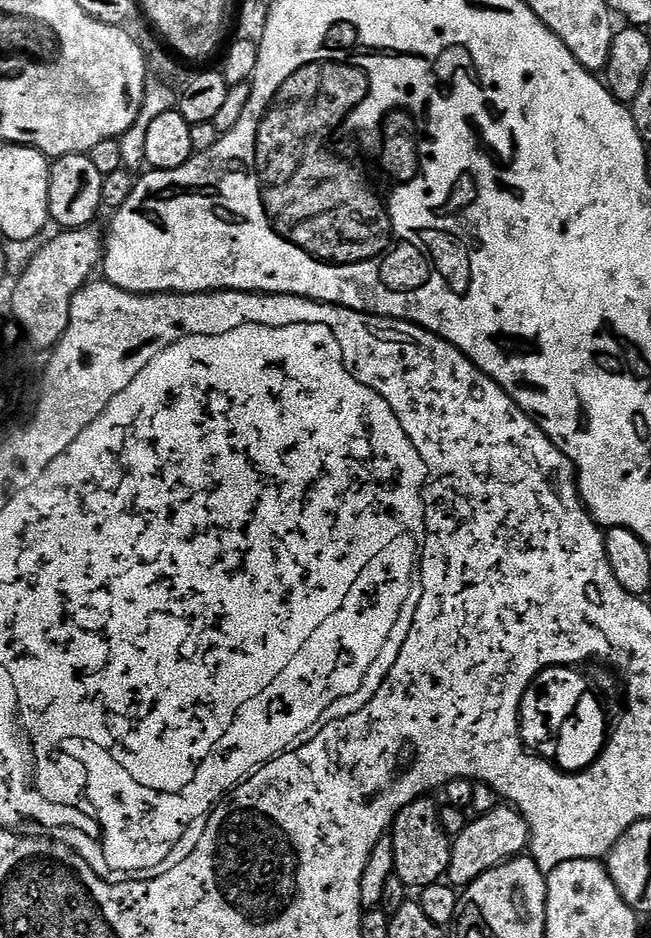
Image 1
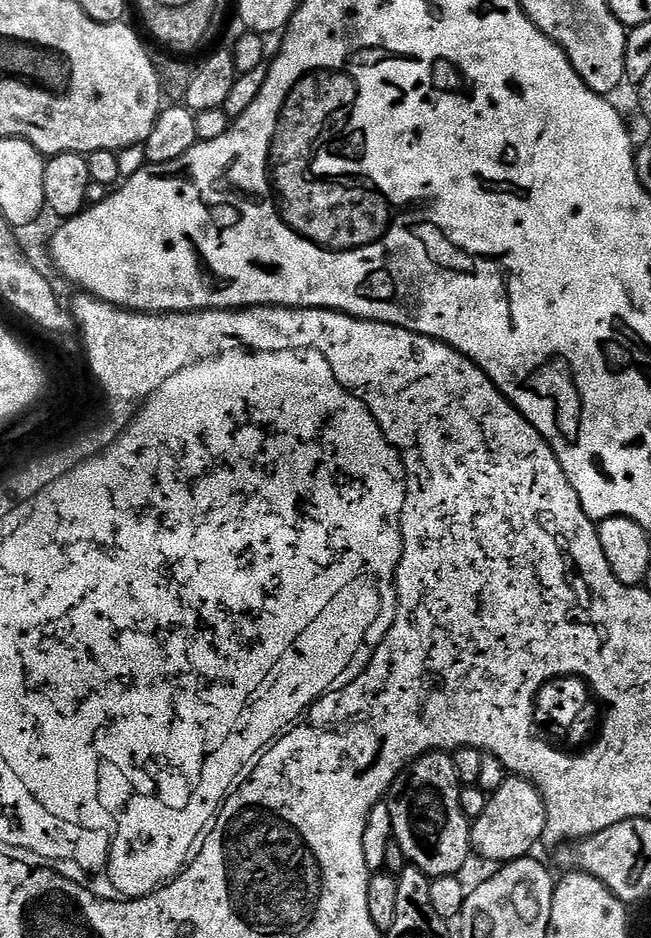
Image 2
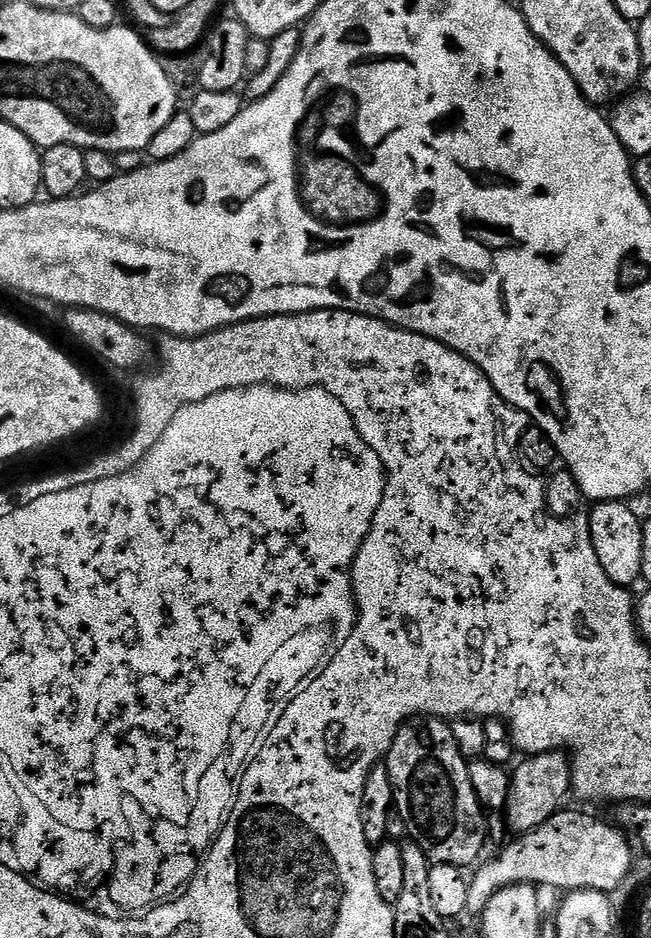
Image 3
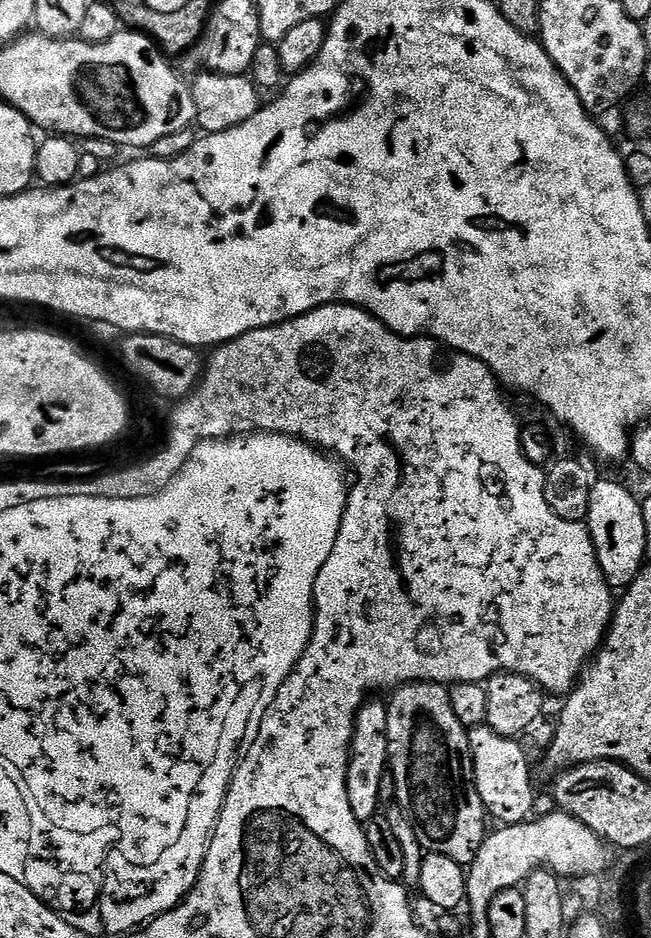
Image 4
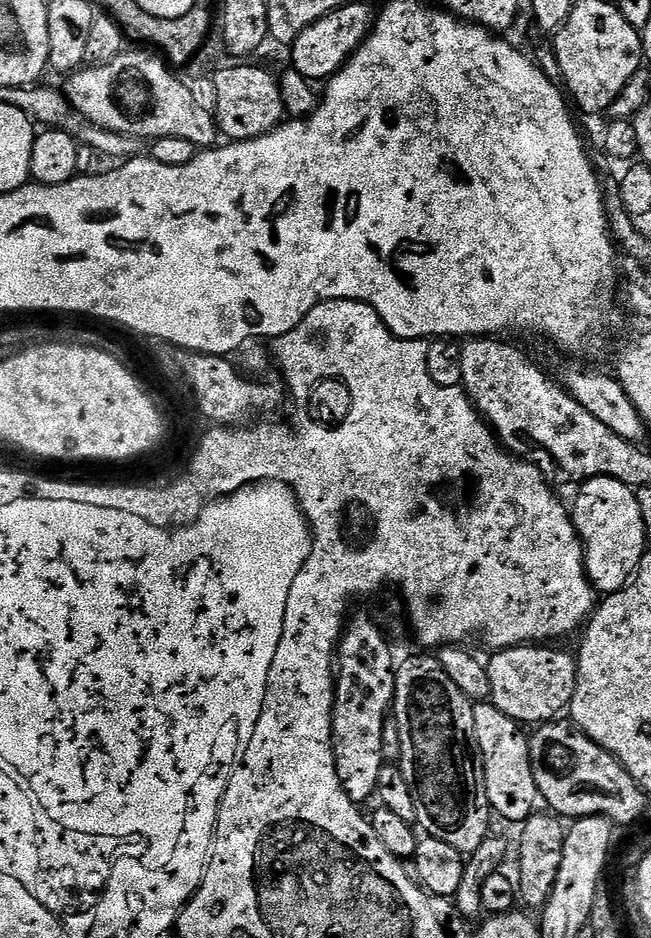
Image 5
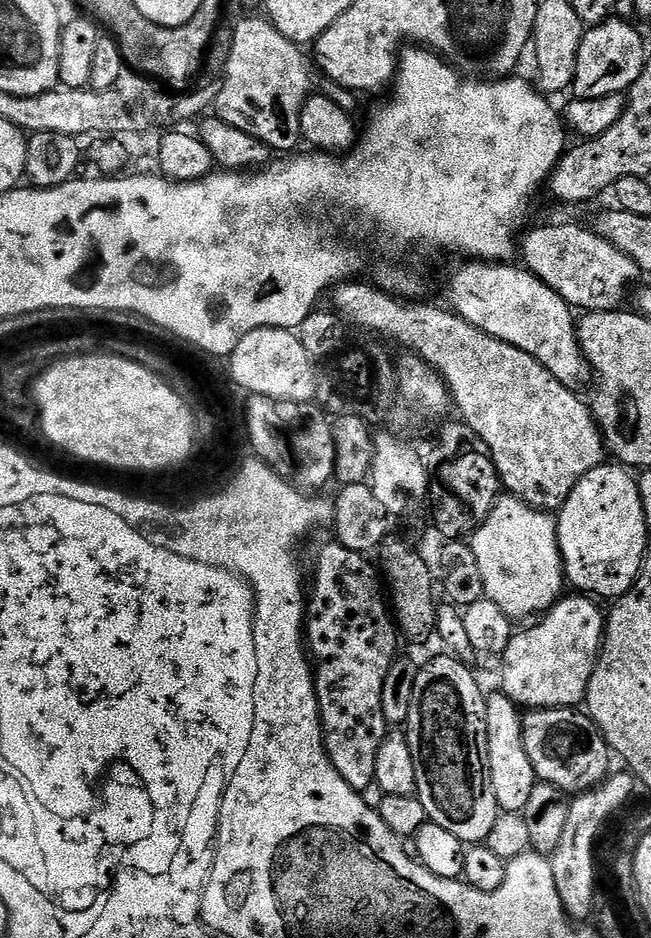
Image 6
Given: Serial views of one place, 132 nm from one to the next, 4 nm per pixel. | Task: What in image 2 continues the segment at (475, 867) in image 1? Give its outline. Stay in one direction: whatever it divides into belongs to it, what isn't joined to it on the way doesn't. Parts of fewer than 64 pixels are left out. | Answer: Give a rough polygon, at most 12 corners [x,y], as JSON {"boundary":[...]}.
{"boundary":[[509,774],[471,821],[477,857],[523,860],[543,841],[546,802]]}

